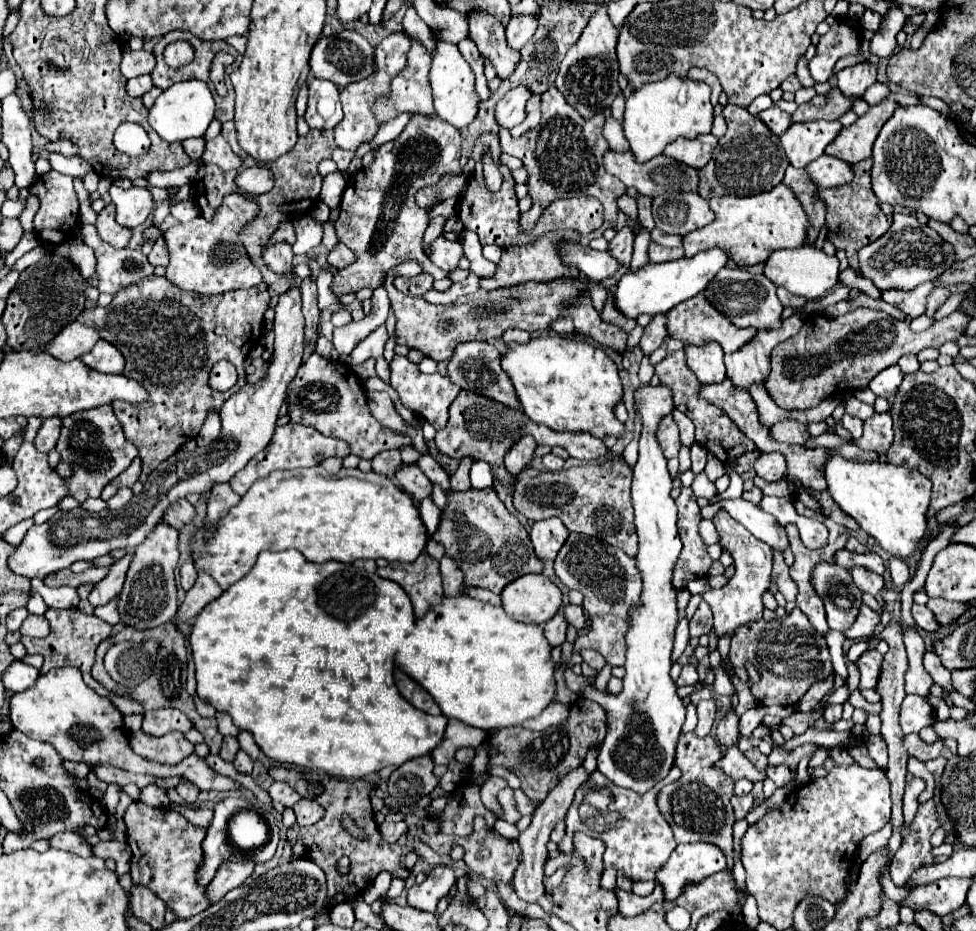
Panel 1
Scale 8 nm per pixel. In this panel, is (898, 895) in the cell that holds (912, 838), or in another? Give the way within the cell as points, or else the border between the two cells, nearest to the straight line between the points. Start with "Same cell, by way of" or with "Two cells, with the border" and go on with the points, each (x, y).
Two cells, with the border (889, 865), (890, 876), (893, 880), (893, 883), (896, 883), (900, 886), (907, 885)

